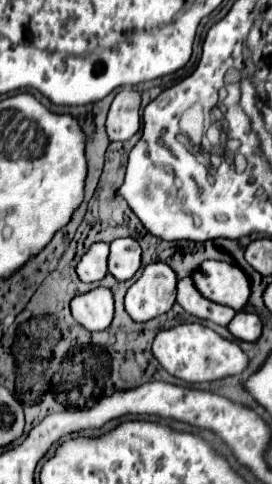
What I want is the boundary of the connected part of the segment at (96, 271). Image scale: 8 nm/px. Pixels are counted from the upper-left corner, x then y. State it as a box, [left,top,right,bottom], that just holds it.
[78,244,108,284]

